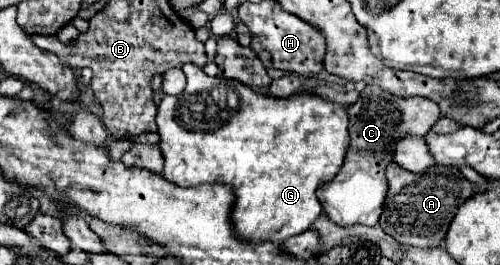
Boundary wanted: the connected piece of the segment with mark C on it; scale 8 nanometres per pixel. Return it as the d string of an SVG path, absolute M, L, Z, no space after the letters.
M375 84L365 86L359 100L347 108L349 114L349 146L345 152L345 162L339 174L317 190L317 198L323 212L339 226L365 224L375 226L383 212L383 200L387 194L385 168L391 164L389 150L403 136L415 134L425 136L431 126L441 118L439 106L423 96L395 98Z

